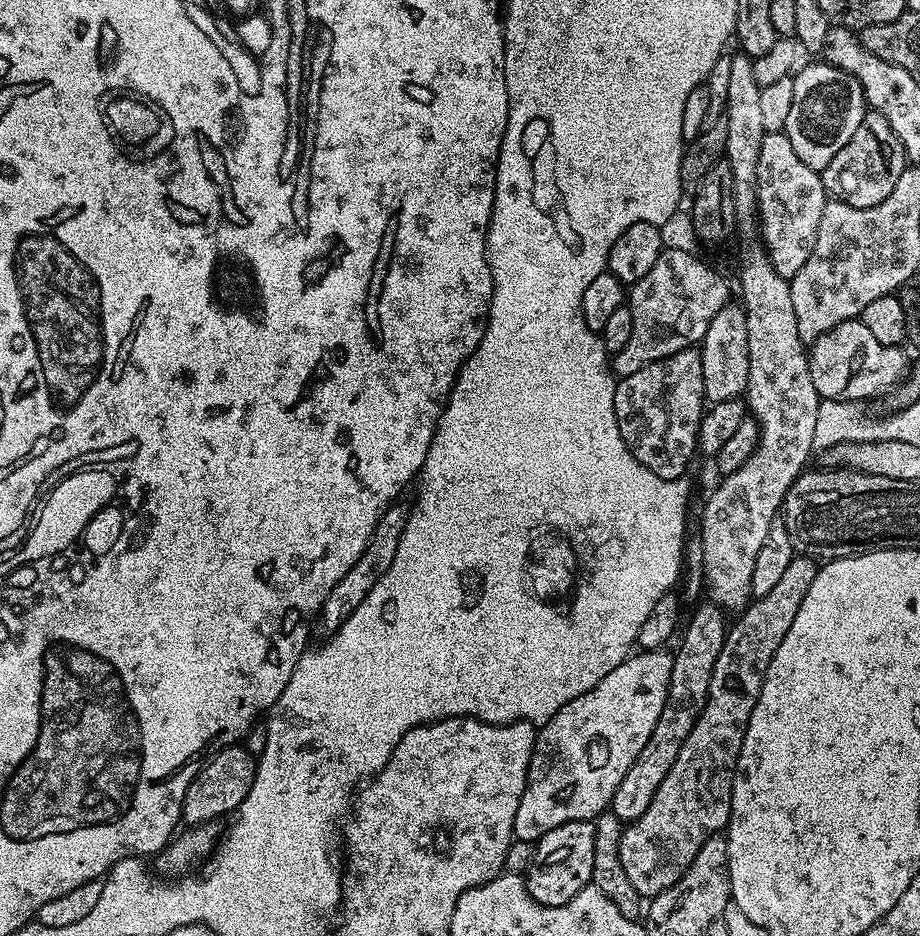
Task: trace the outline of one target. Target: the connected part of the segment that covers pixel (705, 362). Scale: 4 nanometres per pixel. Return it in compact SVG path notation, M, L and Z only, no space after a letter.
M739 303L724 305L710 322L703 340L698 345L702 358L702 386L709 405L727 400L739 400L747 393L750 378L750 354L746 342L746 314Z

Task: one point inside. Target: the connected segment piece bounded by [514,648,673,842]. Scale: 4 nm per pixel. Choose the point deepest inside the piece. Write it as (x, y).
(581, 755)

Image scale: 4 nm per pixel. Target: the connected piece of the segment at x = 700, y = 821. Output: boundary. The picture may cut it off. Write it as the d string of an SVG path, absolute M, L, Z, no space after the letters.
M799 554L793 555L790 566L782 574L782 578L779 579L778 583L770 589L769 593L755 597L749 603L748 607L735 617L736 625L733 628L731 625L725 631L724 645L718 654L718 662L714 662L714 670L710 674L710 686L708 687L706 706L702 710L698 722L694 722L694 730L690 730L690 735L686 737L686 742L682 742L682 750L678 750L678 758L674 758L674 766L670 766L670 774L666 774L666 778L662 778L662 786L658 786L658 790L654 790L654 799L650 802L650 806L643 811L640 818L629 823L622 834L622 846L620 847L622 870L626 870L626 878L630 878L630 882L634 885L634 890L638 890L638 894L642 898L651 898L662 894L666 890L670 890L670 886L674 886L674 882L678 882L678 878L682 878L682 874L686 874L690 862L694 862L698 850L702 850L702 846L708 838L723 833L727 829L728 819L732 813L732 776L736 772L738 754L744 745L744 731L750 722L750 714L754 714L754 702L758 702L758 694L762 690L762 682L766 680L766 670L770 666L774 654L778 650L778 646L782 646L782 638L786 638L786 633L790 631L790 625L794 623L794 614L798 614L798 606L802 606L802 598L806 598L806 590L810 590L817 571L818 564L813 557L801 556Z

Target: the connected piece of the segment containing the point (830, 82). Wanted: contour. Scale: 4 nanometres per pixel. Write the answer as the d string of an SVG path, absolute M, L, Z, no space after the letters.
M823 62L806 65L800 73L792 76L792 81L794 102L790 105L790 114L786 117L783 131L790 138L790 146L794 146L794 151L798 153L798 158L802 158L802 162L806 162L806 166L811 168L822 170L830 162L830 158L834 158L834 154L838 154L838 150L842 150L842 146L850 142L850 134L858 130L858 122L862 122L866 111L864 91L858 78L846 74L846 70Z

